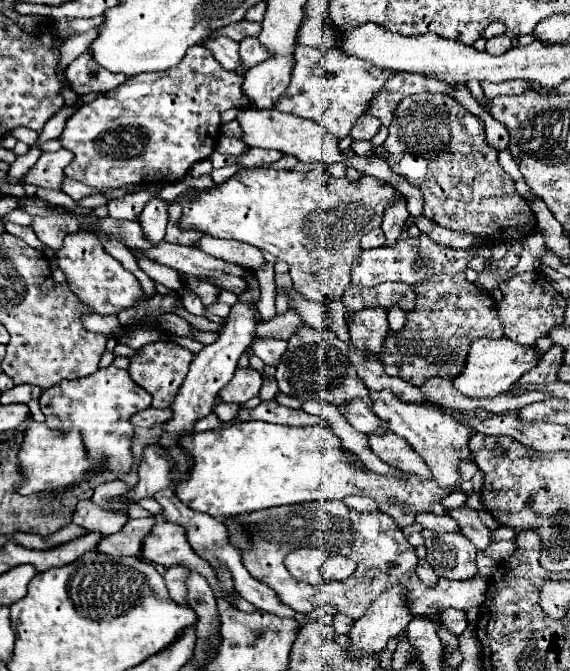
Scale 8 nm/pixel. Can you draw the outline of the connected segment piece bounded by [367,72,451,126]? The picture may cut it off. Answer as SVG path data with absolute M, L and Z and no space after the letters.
M395 72L385 84L381 92L376 94L371 101L367 114L375 114L375 118L381 120L383 126L391 124L393 110L397 108L399 100L419 94L419 92L439 92L439 94L449 94L451 86L447 82L439 82L435 78L427 78L421 74L413 72Z

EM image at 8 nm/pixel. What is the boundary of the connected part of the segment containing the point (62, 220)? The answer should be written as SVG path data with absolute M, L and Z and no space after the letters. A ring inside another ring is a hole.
M51 216L51 218L33 218L33 230L37 238L49 246L53 252L57 252L63 246L63 238L71 232L79 230L79 224L75 218L69 216Z

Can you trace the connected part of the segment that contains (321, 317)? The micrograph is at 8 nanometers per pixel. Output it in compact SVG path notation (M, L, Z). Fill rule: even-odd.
M291 290L289 298L291 298L291 306L301 314L305 324L317 330L327 330L327 306L323 302L305 300L297 290Z

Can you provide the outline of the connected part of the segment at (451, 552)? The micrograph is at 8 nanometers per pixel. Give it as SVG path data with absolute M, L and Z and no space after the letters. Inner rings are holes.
M461 532L437 534L433 540L425 540L427 562L437 576L449 580L465 580L477 574L475 554L477 548Z

